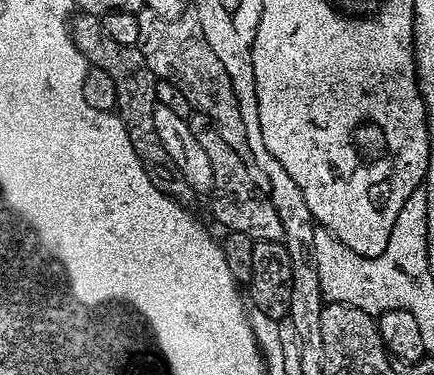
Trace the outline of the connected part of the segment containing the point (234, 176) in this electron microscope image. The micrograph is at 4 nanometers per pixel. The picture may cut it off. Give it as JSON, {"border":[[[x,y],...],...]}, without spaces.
{"border":[[[193,112],[188,117],[188,122],[199,146],[203,146],[203,150],[207,150],[207,158],[211,158],[211,170],[215,174],[211,193],[213,216],[222,224],[222,229],[247,234],[255,242],[258,240],[281,240],[283,222],[279,222],[279,214],[275,214],[275,206],[269,201],[266,189],[255,179],[246,157],[238,149],[232,148],[217,133],[211,118],[207,118],[202,112]]]}

